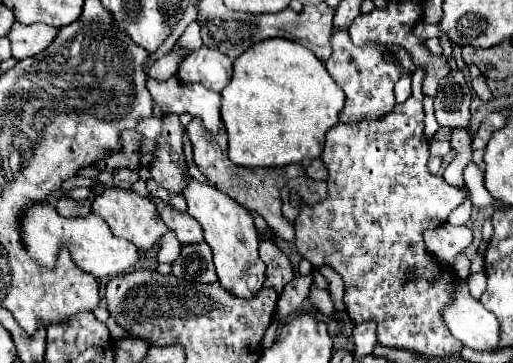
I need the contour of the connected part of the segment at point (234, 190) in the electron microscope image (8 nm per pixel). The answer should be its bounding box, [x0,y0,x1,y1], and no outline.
[187,117,303,241]

